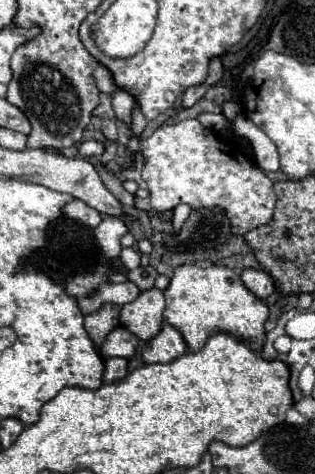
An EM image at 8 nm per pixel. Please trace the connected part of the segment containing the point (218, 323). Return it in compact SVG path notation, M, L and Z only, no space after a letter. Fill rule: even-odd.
M181 265L175 269L173 277L171 277L171 283L169 287L165 289L165 321L169 325L173 325L185 339L189 351L201 351L201 347L205 347L205 341L203 341L203 335L205 339L211 335L211 333L217 333L217 331L223 331L223 333L231 333L235 335L237 339L249 339L255 335L259 335L259 331L263 331L265 335L265 329L263 329L263 323L267 321L267 315L269 315L269 309L267 305L257 299L243 283L241 283L241 277L237 271L225 267L225 265L209 265L209 267L197 267L197 265Z

